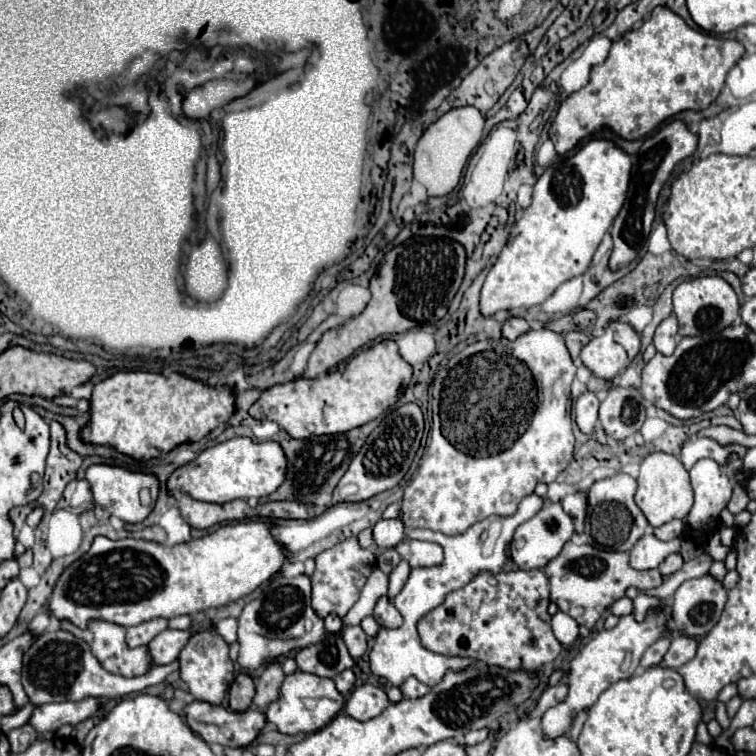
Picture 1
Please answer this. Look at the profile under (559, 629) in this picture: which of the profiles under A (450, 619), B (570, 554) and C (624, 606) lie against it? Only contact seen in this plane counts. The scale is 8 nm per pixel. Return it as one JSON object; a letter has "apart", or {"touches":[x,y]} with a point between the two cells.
{"A":{"touches":[554,633]},"B":{"touches":[570,616]},"C":"apart"}

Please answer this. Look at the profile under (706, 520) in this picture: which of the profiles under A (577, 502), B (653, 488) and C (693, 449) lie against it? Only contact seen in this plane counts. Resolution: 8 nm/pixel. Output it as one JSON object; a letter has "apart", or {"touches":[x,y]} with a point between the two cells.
{"A":"apart","B":{"touches":[693,494]},"C":{"touches":[710,459]}}

